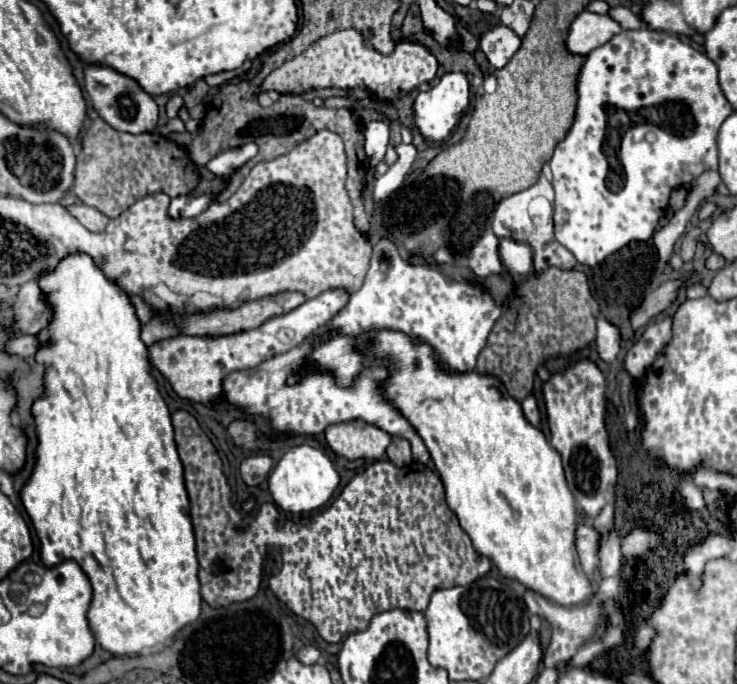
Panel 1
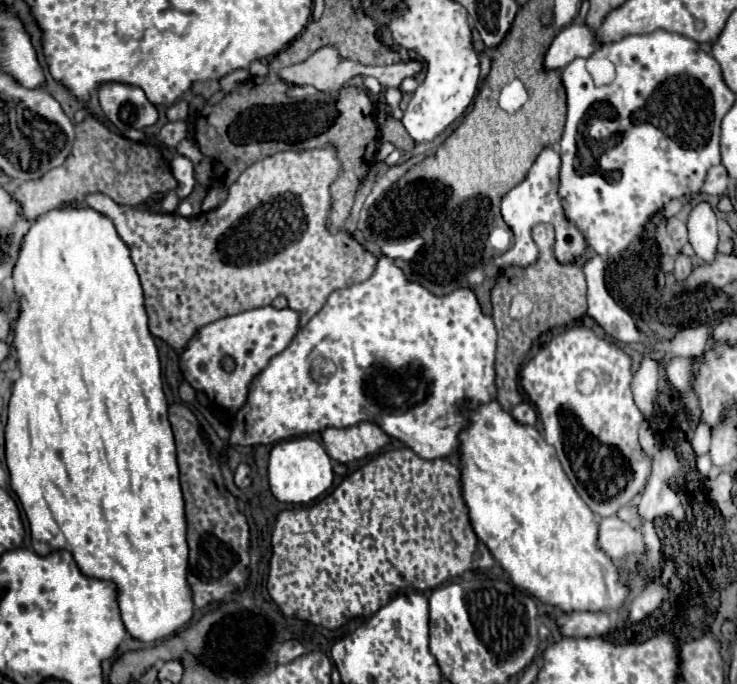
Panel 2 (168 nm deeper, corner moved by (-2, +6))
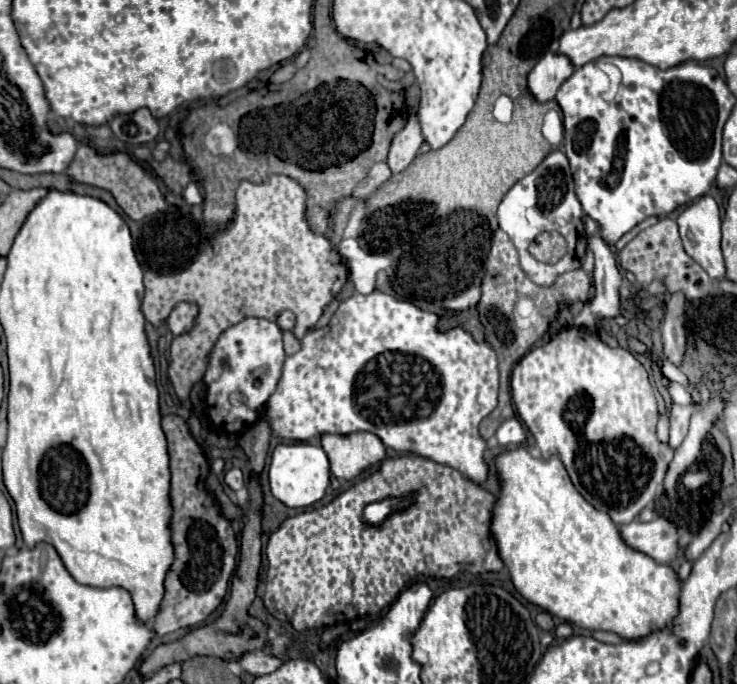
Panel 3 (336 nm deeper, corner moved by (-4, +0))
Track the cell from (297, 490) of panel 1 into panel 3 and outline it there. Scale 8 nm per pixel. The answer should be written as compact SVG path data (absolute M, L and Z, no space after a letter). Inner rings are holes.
M278 443L272 451L268 481L272 495L282 501L286 507L308 507L324 497L330 485L330 467L328 457L320 445L312 443Z

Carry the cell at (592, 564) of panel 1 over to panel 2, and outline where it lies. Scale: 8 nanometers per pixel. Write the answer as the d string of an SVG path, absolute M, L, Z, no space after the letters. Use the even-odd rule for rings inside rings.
M604 517L598 523L598 547L612 559L624 559L630 553L642 553L642 533L618 517Z

